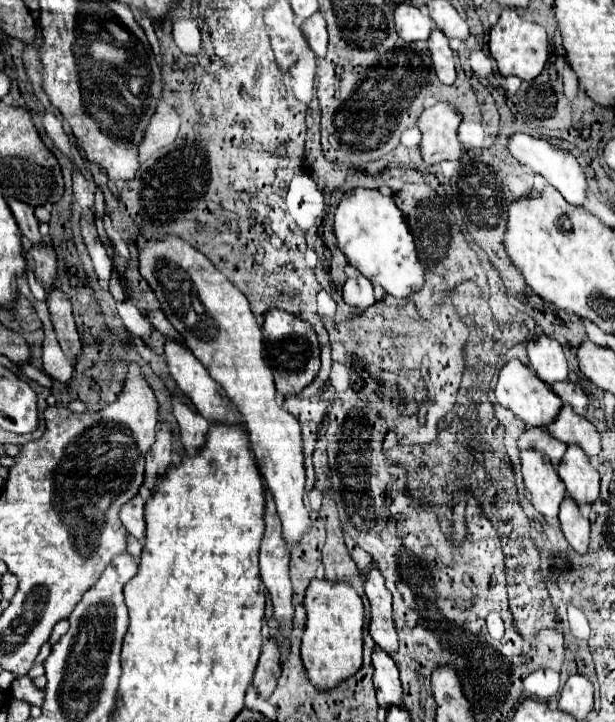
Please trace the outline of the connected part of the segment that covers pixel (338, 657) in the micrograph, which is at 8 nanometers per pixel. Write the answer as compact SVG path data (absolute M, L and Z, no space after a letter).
M313 579L307 595L307 627L301 641L301 659L309 681L319 691L331 691L347 677L361 669L361 629L363 629L363 605L357 591L345 583L329 583L325 579Z

